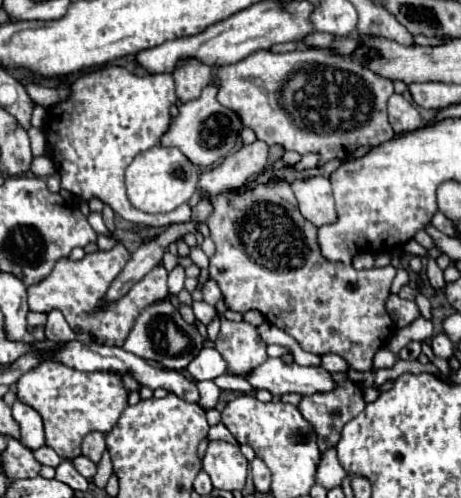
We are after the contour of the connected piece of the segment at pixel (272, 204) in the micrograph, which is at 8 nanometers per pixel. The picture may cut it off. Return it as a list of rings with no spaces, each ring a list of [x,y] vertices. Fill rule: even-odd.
[[[270,182],[270,186],[254,186],[254,190],[244,192],[228,190],[216,194],[210,202],[214,210],[206,224],[216,244],[216,254],[210,258],[210,278],[218,284],[226,306],[240,314],[258,310],[266,322],[296,338],[306,352],[318,356],[332,352],[360,372],[372,370],[376,350],[384,346],[394,332],[394,322],[386,312],[386,298],[390,296],[396,268],[354,270],[342,262],[328,262],[318,248],[318,230],[300,214],[288,182]]]

